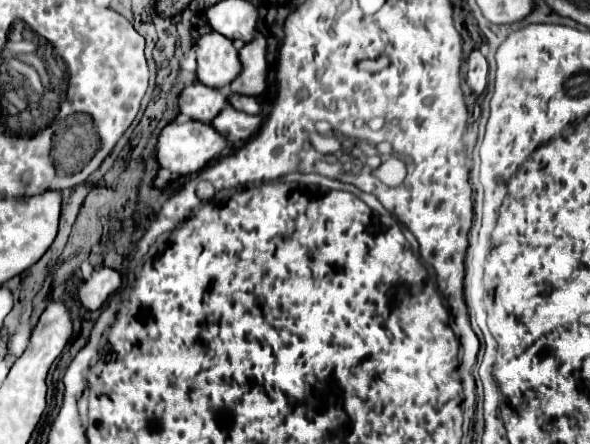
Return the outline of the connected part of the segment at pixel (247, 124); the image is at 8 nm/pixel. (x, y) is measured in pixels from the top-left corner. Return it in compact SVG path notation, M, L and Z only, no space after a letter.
M225 106L211 120L211 126L221 136L225 136L231 148L239 148L243 146L243 142L247 142L247 138L251 138L251 134L255 134L255 130L259 130L259 122L261 122L261 116L249 116L231 106Z

